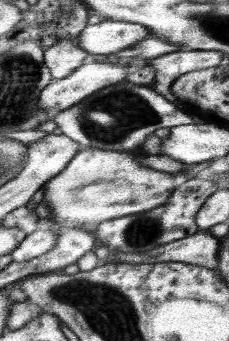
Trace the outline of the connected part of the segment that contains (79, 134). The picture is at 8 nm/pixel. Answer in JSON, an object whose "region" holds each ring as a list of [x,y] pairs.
{"region":[[[127,79],[110,83],[107,87],[93,92],[73,107],[56,113],[52,119],[63,134],[78,143],[79,150],[93,147],[110,152],[129,152],[138,149],[157,129],[195,124],[191,114],[177,108],[153,87],[135,85]]]}

